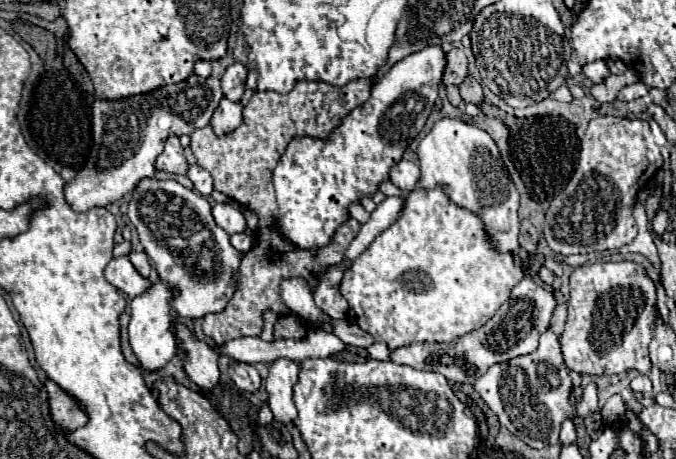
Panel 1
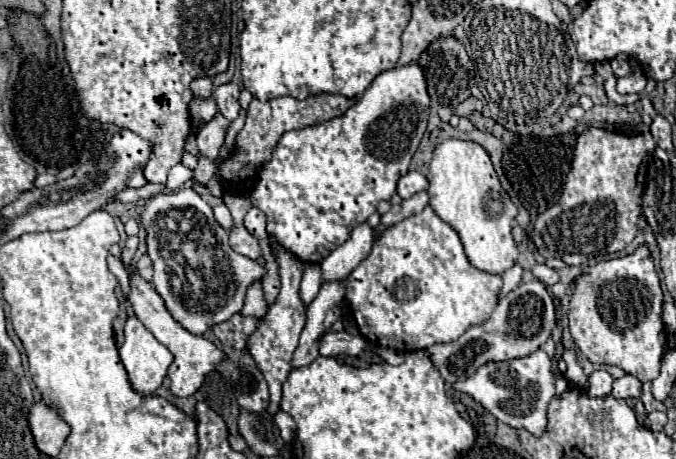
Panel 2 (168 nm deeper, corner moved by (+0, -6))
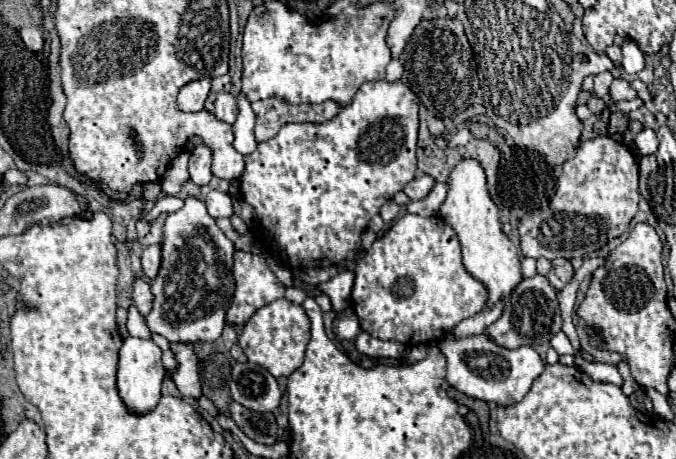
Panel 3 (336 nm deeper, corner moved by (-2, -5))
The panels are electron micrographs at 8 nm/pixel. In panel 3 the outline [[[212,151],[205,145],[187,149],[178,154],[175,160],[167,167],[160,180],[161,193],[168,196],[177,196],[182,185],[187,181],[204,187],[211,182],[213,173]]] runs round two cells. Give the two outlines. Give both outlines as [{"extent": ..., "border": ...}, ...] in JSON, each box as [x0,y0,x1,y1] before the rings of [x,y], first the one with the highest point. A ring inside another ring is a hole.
[{"extent":[189,145,213,187],"border":[[[205,145],[194,147],[189,156],[189,180],[198,186],[204,187],[211,182],[213,173],[211,171],[212,165],[212,151]]]},{"extent":[159,149,191,196],"border":[[[187,149],[178,154],[167,167],[159,183],[163,195],[177,196],[182,185],[189,180],[189,156],[191,156],[191,150]]]}]

